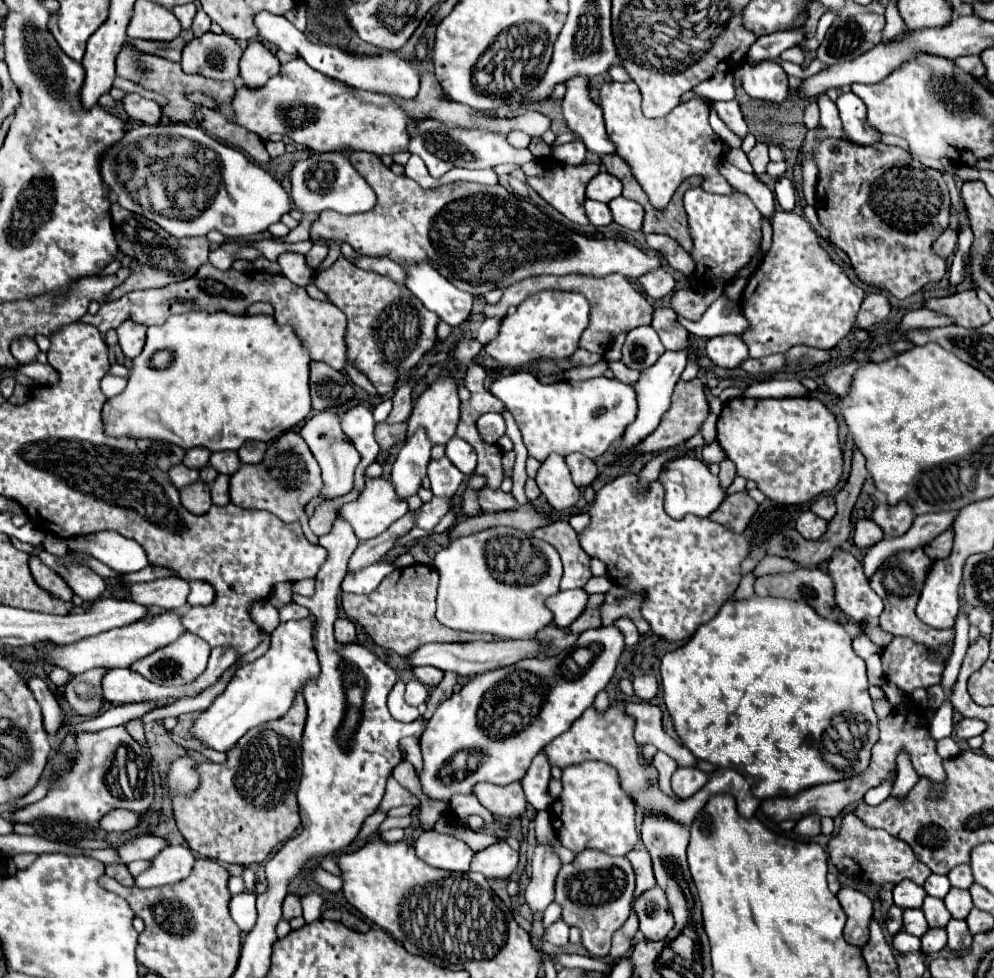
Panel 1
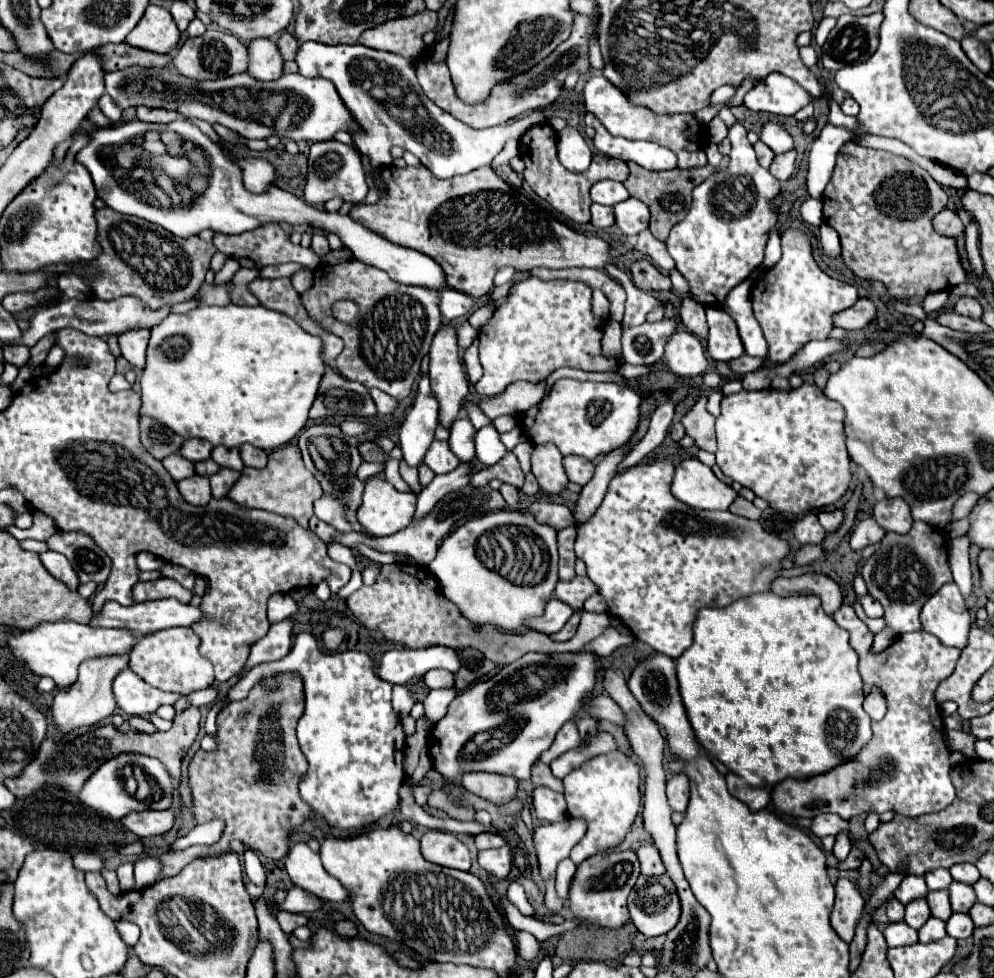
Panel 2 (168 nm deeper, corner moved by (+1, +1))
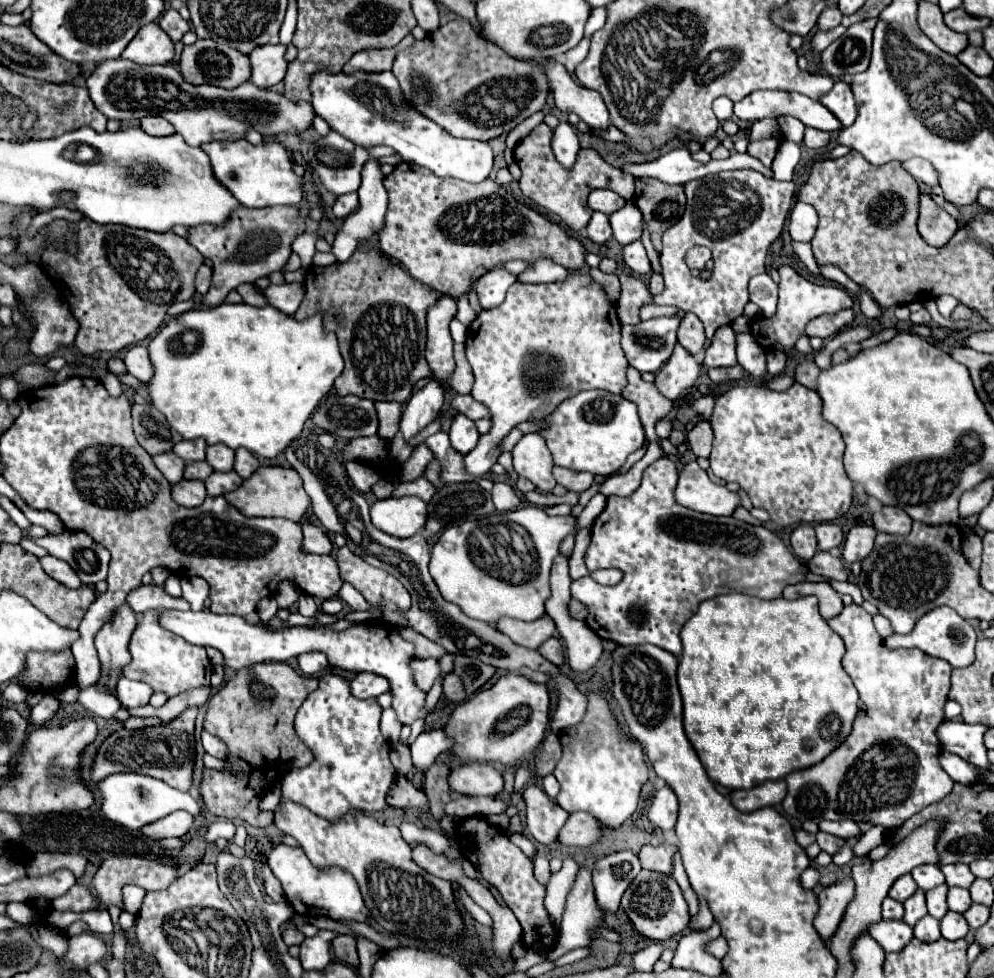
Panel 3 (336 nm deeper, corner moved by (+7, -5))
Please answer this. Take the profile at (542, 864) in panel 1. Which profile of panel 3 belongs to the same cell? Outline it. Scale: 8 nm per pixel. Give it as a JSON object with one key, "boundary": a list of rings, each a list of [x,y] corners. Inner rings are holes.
{"boundary":[[[573,812],[569,814],[569,820],[559,832],[557,842],[561,846],[591,846],[599,840],[601,826],[599,822],[587,814],[587,812]]]}

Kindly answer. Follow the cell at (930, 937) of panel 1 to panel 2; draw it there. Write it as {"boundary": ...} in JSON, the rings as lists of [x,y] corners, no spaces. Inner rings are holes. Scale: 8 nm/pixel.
{"boundary":[[[931,916],[931,918],[925,922],[925,926],[919,928],[919,942],[933,942],[933,940],[943,938],[945,934],[947,934],[947,932],[945,932],[945,922]]]}

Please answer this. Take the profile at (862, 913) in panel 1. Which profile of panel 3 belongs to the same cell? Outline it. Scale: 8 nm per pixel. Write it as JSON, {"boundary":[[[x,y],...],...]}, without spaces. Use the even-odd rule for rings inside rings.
{"boundary":[[[851,878],[843,882],[835,882],[819,892],[819,914],[815,916],[815,930],[821,934],[823,940],[835,936],[849,902],[855,898],[855,884]]]}

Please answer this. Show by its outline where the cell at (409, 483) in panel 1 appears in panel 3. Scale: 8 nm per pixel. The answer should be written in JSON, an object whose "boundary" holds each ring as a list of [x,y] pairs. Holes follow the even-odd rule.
{"boundary":[[[429,380],[425,388],[411,396],[399,422],[399,430],[405,442],[411,442],[427,424],[431,424],[441,414],[445,400],[443,394],[445,394],[443,386],[439,386],[439,382],[435,380]]]}

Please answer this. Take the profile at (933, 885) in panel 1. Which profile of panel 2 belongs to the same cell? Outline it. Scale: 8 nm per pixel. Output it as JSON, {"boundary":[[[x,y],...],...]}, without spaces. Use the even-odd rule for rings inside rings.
{"boundary":[[[937,868],[937,870],[931,870],[925,874],[925,882],[929,886],[929,890],[943,890],[951,884],[951,874],[947,868]]]}

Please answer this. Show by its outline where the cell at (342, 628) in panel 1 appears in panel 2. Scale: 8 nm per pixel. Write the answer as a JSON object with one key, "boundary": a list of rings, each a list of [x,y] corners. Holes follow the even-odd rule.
{"boundary":[[[329,628],[329,630],[325,630],[323,634],[321,634],[321,638],[319,638],[319,642],[321,642],[321,646],[323,646],[323,650],[327,650],[327,652],[335,652],[337,648],[339,648],[339,644],[343,642],[343,630],[339,630],[339,628]]]}

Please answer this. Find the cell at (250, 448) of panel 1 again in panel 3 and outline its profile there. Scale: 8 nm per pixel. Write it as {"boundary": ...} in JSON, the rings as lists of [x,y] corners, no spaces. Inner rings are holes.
{"boundary":[[[239,448],[235,450],[235,472],[241,476],[241,478],[249,478],[253,476],[253,472],[259,468],[259,460],[247,452],[245,448]]]}

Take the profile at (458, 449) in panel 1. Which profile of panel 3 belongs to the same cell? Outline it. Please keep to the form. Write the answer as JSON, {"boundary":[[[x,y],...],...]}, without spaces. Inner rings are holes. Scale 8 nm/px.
{"boundary":[[[457,414],[451,424],[451,430],[449,430],[449,440],[451,440],[451,446],[459,454],[465,456],[467,452],[471,452],[471,448],[475,448],[477,440],[479,440],[479,432],[475,428],[475,422],[463,414]]]}

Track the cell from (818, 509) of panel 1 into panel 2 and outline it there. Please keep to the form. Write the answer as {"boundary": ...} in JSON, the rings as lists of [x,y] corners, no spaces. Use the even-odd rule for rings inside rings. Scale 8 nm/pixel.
{"boundary":[[[825,510],[825,512],[819,512],[817,516],[819,516],[821,526],[823,526],[827,532],[835,532],[835,530],[839,530],[841,522],[845,520],[845,512],[843,512],[843,510],[831,510],[831,512]]]}

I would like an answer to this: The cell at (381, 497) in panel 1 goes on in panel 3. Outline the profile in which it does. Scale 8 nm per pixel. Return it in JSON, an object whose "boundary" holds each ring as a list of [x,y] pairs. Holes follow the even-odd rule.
{"boundary":[[[403,496],[403,498],[385,498],[375,500],[369,506],[371,522],[397,538],[415,536],[427,518],[427,504],[417,496]]]}

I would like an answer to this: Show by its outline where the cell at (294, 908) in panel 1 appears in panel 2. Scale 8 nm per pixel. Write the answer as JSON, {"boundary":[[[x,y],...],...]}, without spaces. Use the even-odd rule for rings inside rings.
{"boundary":[[[285,910],[277,912],[277,920],[281,924],[281,930],[285,930],[285,934],[291,934],[297,926],[307,924],[307,918],[303,914],[293,914],[293,912],[285,912]]]}

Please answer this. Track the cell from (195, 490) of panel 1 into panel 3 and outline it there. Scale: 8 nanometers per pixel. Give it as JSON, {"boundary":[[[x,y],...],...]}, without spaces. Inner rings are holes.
{"boundary":[[[181,480],[173,486],[173,500],[185,508],[201,506],[205,496],[205,484],[201,480]]]}

